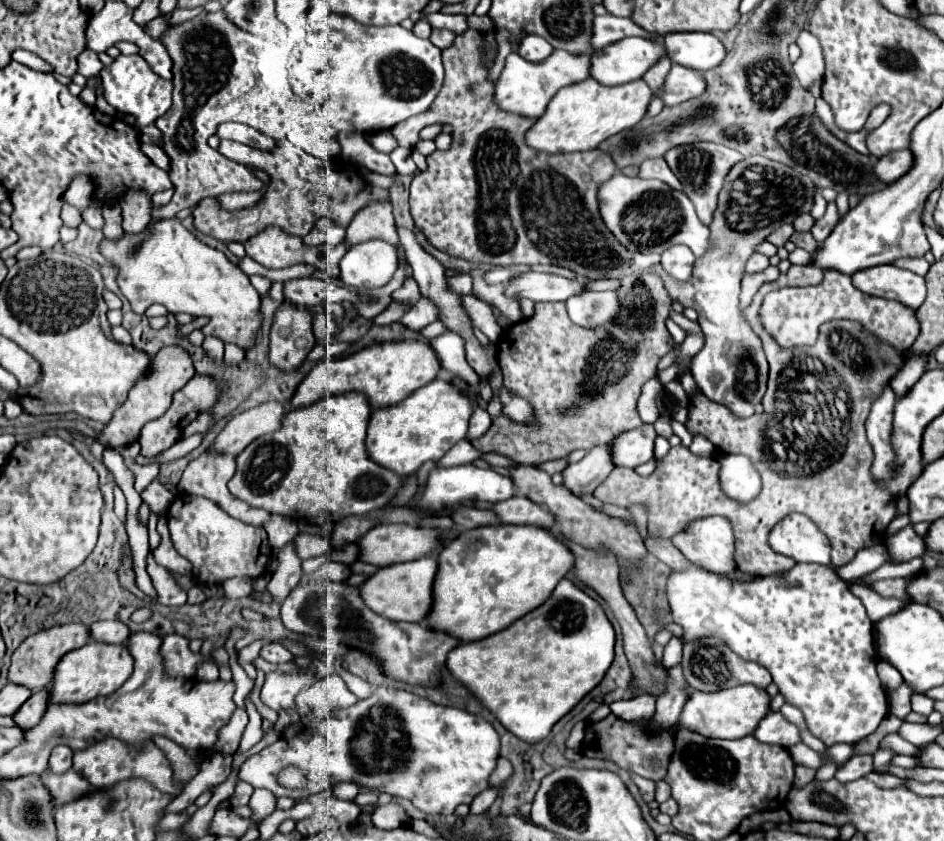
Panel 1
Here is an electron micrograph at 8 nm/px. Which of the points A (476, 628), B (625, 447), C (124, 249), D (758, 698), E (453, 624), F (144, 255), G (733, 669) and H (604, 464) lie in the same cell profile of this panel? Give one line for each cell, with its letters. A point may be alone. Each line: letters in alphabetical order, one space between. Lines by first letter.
A E
B
C F
D
G
H

